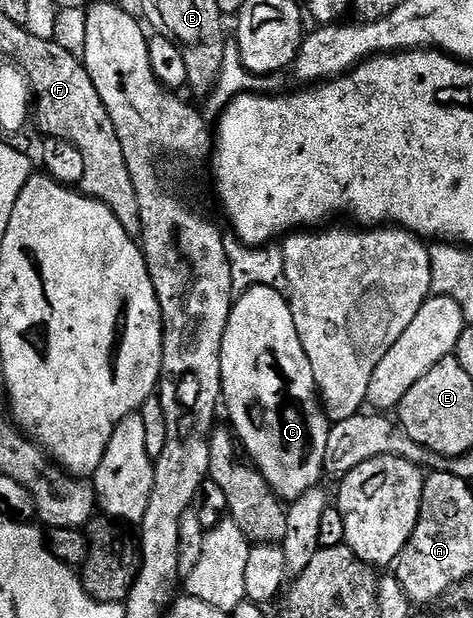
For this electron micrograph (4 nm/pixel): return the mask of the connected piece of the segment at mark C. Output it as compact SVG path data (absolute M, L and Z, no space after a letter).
M255 285L248 292L238 294L221 347L221 379L225 409L227 405L228 415L235 420L234 436L241 439L244 450L251 452L250 460L270 483L272 491L287 499L307 492L316 484L315 477L324 476L323 452L325 443L329 443L332 422L325 419L315 388L313 367L307 365L305 351L299 347L297 327L291 324L291 310L285 307L282 292Z

